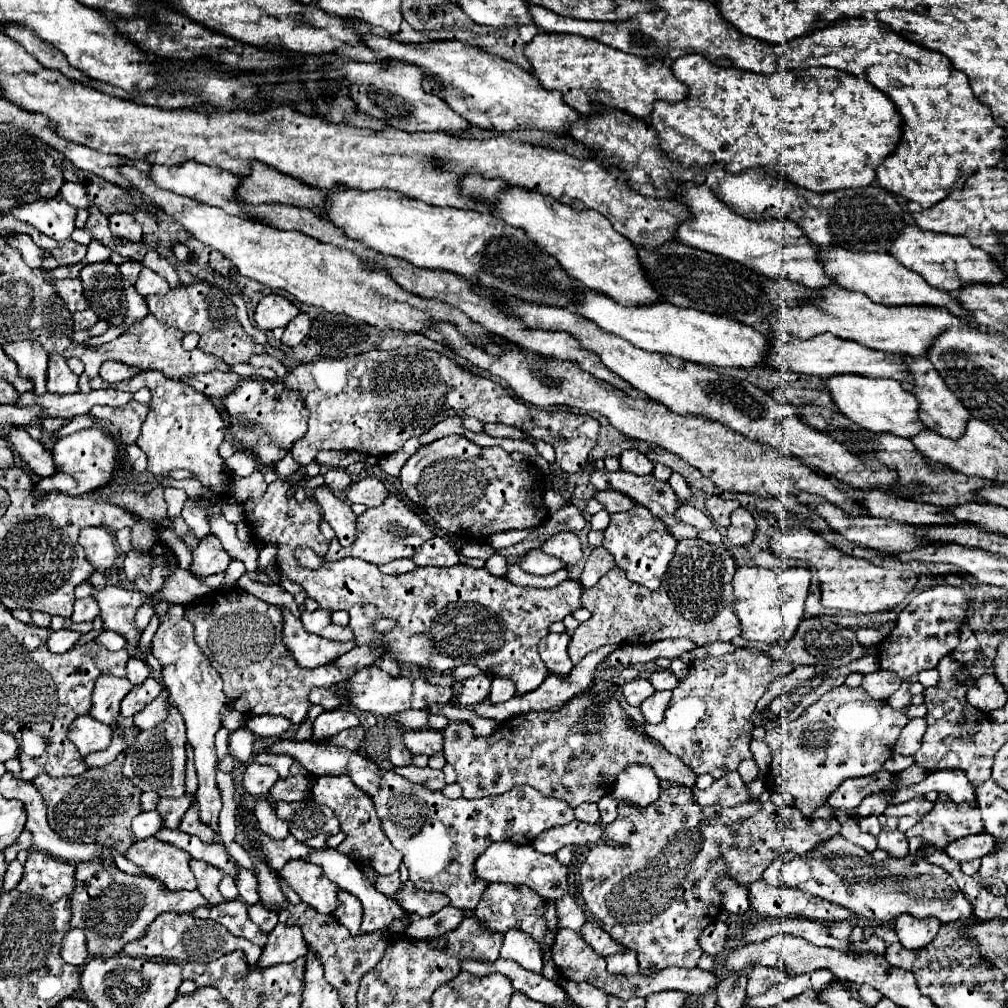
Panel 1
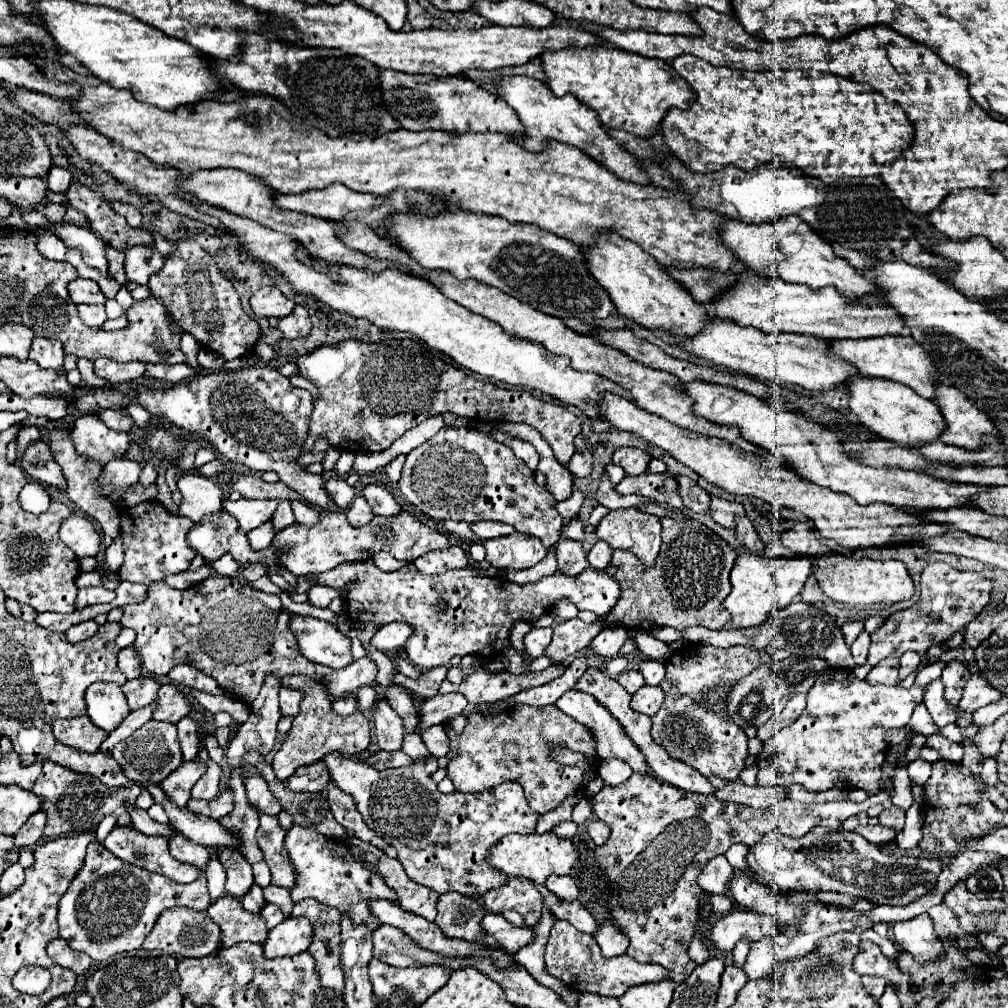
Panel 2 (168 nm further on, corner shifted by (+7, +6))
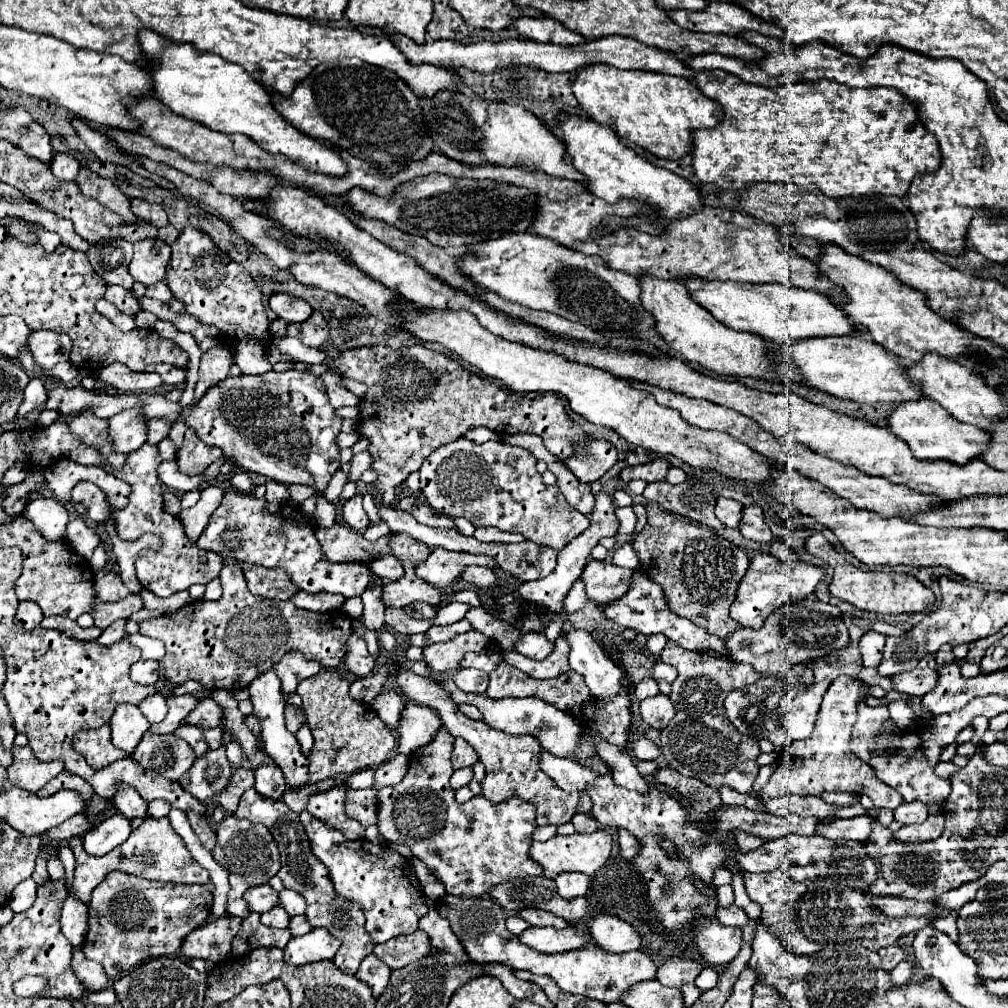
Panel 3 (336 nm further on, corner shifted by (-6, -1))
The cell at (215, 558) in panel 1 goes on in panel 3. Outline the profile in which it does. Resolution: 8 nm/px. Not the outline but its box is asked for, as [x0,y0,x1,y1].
[197,489,371,599]

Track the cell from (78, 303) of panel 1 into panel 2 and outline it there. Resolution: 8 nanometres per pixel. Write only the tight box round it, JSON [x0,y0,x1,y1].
[68,278,106,304]

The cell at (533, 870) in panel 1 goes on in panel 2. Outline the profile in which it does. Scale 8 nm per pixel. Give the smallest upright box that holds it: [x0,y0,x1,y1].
[488,832,578,884]

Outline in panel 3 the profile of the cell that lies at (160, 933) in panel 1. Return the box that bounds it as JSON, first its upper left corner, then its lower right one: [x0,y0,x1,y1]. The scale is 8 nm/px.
[179,915,241,963]

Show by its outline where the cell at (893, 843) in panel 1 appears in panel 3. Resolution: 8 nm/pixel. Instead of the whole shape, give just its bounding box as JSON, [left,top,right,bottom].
[895,801,927,825]

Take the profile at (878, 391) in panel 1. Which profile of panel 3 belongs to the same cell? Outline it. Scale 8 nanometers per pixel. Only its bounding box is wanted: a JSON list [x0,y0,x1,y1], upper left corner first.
[889,397,989,463]

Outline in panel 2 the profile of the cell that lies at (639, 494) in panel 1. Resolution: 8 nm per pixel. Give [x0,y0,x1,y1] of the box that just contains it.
[566,448,592,476]

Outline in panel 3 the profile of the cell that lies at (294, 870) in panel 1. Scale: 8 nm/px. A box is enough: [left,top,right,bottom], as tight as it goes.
[299,811,425,943]

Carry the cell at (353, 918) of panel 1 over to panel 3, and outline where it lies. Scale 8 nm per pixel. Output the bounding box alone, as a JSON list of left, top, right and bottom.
[355,953,391,999]

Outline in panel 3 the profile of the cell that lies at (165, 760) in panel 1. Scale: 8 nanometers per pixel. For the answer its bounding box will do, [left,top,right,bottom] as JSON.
[131,733,195,781]

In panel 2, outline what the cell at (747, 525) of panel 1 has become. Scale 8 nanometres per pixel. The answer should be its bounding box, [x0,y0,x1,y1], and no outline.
[736,516,764,554]

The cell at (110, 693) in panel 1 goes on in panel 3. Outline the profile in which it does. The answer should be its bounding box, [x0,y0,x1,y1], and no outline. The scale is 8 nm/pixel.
[111,703,149,755]

